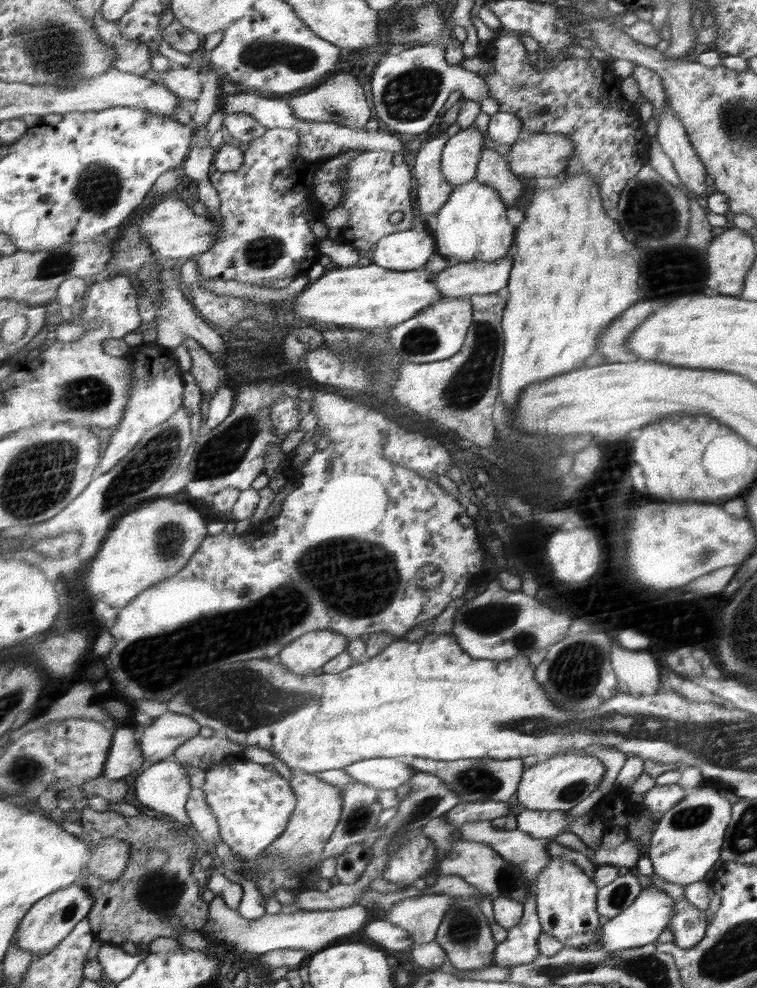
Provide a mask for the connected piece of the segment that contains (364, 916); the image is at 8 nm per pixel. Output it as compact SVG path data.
M223 897L210 903L210 919L204 926L203 933L213 940L223 941L235 948L238 954L264 954L280 948L301 948L302 950L320 950L330 942L358 932L368 924L368 910L360 904L338 910L288 912L264 914L257 920L244 920L240 913L232 910Z

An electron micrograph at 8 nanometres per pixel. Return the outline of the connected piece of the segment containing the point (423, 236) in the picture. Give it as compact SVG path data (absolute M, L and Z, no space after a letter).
M426 226L395 232L376 243L370 260L394 271L414 270L424 266L434 254L434 240L426 234Z

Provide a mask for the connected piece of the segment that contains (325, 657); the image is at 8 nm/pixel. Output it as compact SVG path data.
M331 629L312 631L288 644L276 659L294 674L309 674L342 654L349 642L348 636Z

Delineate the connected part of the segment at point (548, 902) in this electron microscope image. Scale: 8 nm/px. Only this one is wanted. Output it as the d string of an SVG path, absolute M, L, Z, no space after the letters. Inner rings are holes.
M564 857L550 858L535 885L537 916L542 932L556 937L565 947L582 949L582 946L592 944L596 930L600 928L600 916L596 912L598 887L574 862Z

